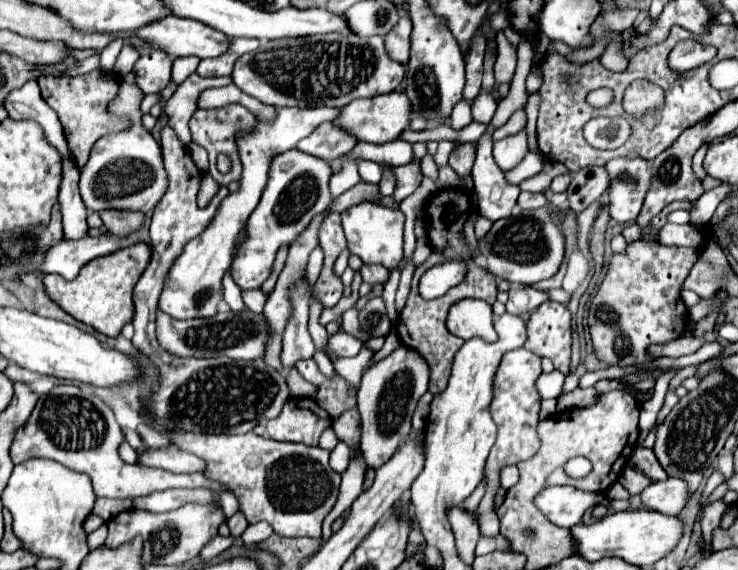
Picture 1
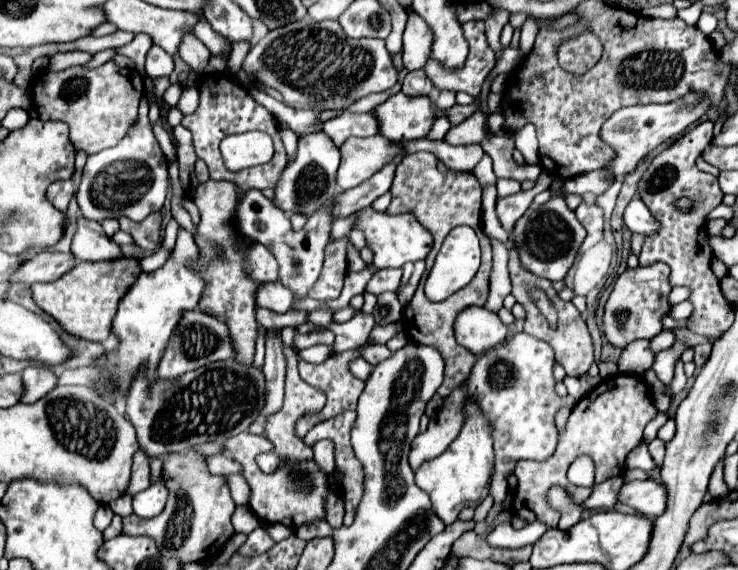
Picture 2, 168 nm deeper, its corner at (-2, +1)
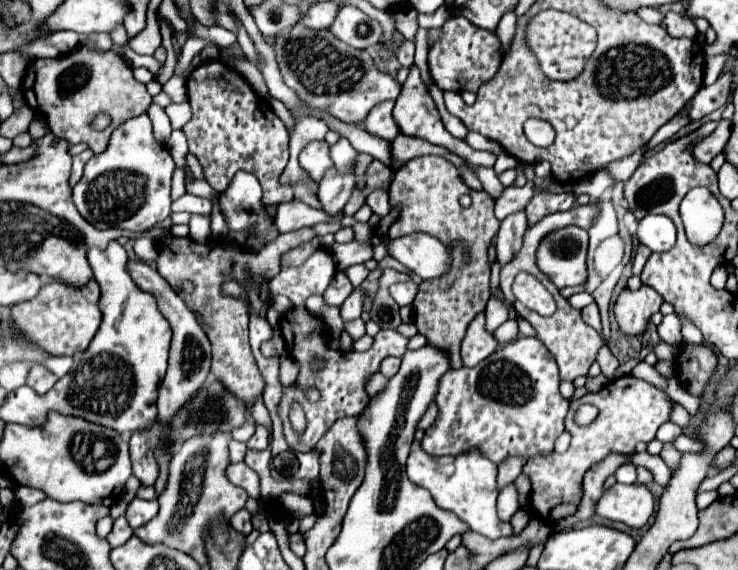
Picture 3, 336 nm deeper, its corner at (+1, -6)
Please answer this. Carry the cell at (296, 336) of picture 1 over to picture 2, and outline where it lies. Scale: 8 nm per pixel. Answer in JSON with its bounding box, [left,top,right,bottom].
[234,190,332,300]

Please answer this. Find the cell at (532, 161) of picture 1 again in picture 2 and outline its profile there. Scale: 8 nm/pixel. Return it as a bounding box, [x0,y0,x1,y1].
[496,180,521,198]

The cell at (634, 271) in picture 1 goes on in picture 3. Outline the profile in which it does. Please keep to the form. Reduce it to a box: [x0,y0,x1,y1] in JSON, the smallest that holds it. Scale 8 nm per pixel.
[613,285,663,335]

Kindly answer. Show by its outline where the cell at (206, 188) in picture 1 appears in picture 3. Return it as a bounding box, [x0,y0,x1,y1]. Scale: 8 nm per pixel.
[155,229,315,407]

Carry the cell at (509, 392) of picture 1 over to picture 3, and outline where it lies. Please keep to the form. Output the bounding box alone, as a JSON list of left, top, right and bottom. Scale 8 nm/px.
[421,337,569,463]

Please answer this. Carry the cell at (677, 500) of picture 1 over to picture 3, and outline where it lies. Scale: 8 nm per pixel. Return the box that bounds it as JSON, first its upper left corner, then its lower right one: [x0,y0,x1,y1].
[597,483,655,529]

